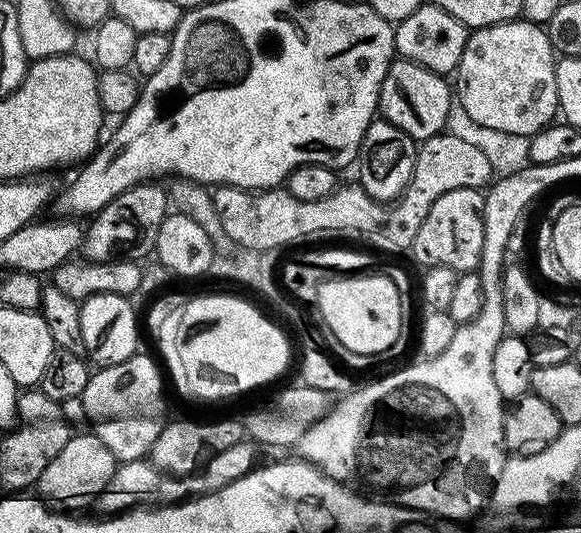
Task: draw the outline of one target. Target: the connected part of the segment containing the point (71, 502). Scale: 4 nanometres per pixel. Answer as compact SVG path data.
M85 434L70 435L67 446L59 450L59 455L47 465L47 470L43 470L36 482L36 487L41 488L40 499L65 510L77 510L73 508L81 508L84 504L92 505L109 487L119 463L97 436L81 435Z

